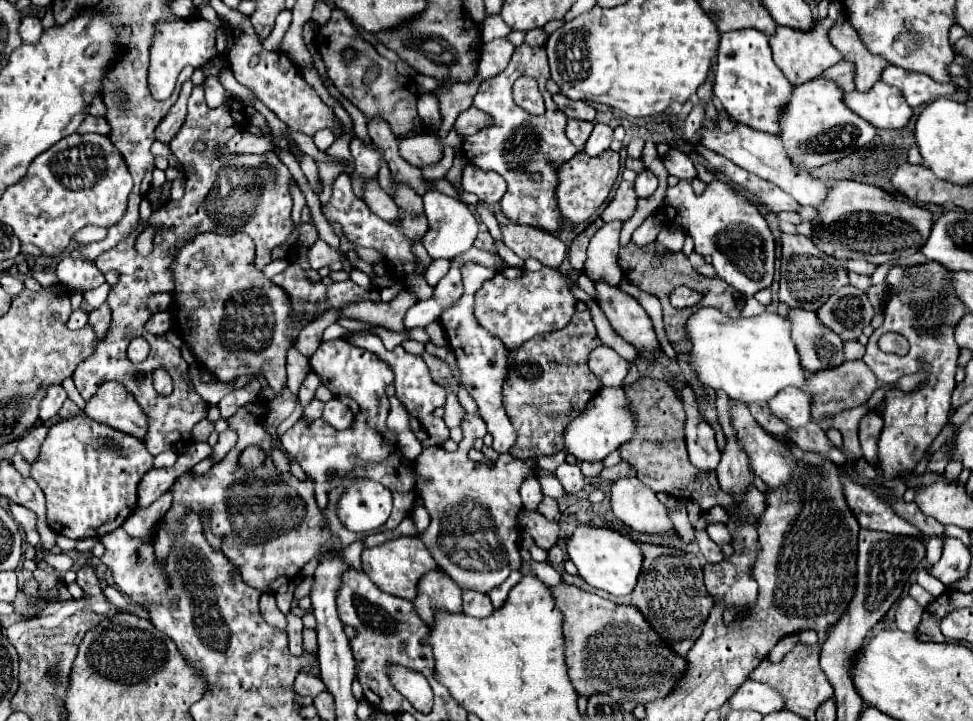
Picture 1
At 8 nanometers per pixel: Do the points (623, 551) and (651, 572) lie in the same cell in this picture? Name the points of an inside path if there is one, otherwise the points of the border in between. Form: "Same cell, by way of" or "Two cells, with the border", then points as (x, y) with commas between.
Two cells, with the border (579, 576), (587, 584), (616, 597), (631, 594), (636, 586), (643, 561), (641, 549), (636, 545), (636, 542)

